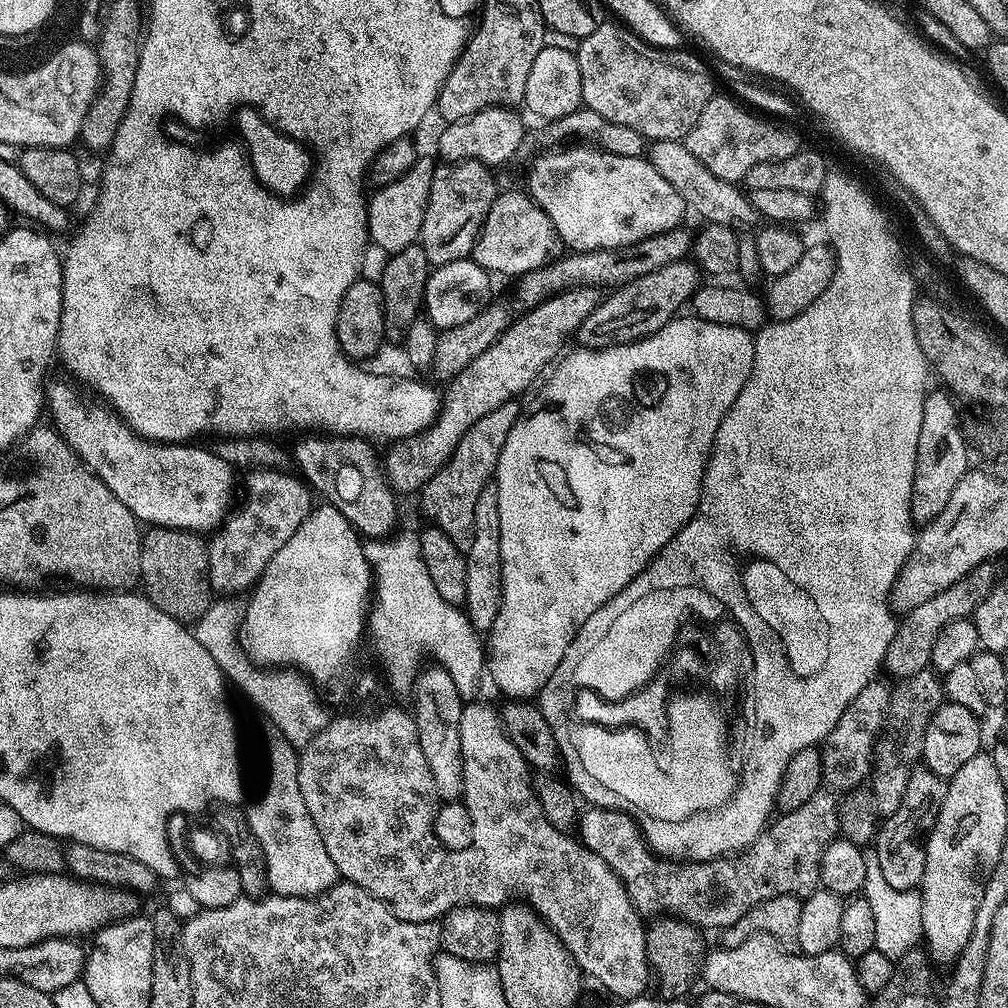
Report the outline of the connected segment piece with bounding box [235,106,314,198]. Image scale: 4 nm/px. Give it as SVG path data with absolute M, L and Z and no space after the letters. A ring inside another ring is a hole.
M241 107L235 116L240 136L244 139L243 147L246 149L249 165L260 185L279 198L295 197L309 183L314 171L313 153L300 141L279 132L255 107Z

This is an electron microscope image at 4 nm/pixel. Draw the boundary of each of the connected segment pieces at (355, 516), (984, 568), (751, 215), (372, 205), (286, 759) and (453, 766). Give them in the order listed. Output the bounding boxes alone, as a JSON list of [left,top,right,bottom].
[[292,434,398,539],[884,563,997,678],[650,140,757,230],[367,158,433,254],[246,726,338,896],[410,667,465,802]]

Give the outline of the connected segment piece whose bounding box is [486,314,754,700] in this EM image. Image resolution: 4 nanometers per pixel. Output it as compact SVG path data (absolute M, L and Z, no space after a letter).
M691 314L677 315L654 334L635 340L632 344L575 351L569 351L551 369L552 377L541 390L536 405L519 416L510 434L506 434L506 446L502 446L494 477L494 487L498 494L498 518L502 522L500 545L504 565L502 606L495 626L486 636L486 656L490 661L490 680L492 676L493 682L505 692L505 697L514 700L528 700L543 693L546 682L550 682L554 670L558 670L558 662L562 662L566 650L574 642L586 618L590 618L594 610L606 606L606 602L610 602L615 596L621 595L624 588L630 586L630 582L634 582L634 578L642 574L644 567L678 534L678 530L682 530L682 526L686 526L686 522L697 515L700 495L704 489L704 474L708 471L708 459L714 438L718 434L718 426L722 426L722 418L726 418L738 394L742 394L742 388L746 386L754 366L753 333L738 326L718 326L718 322L706 322Z

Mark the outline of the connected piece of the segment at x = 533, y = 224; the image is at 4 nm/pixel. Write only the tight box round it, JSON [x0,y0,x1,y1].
[471,191,562,276]

